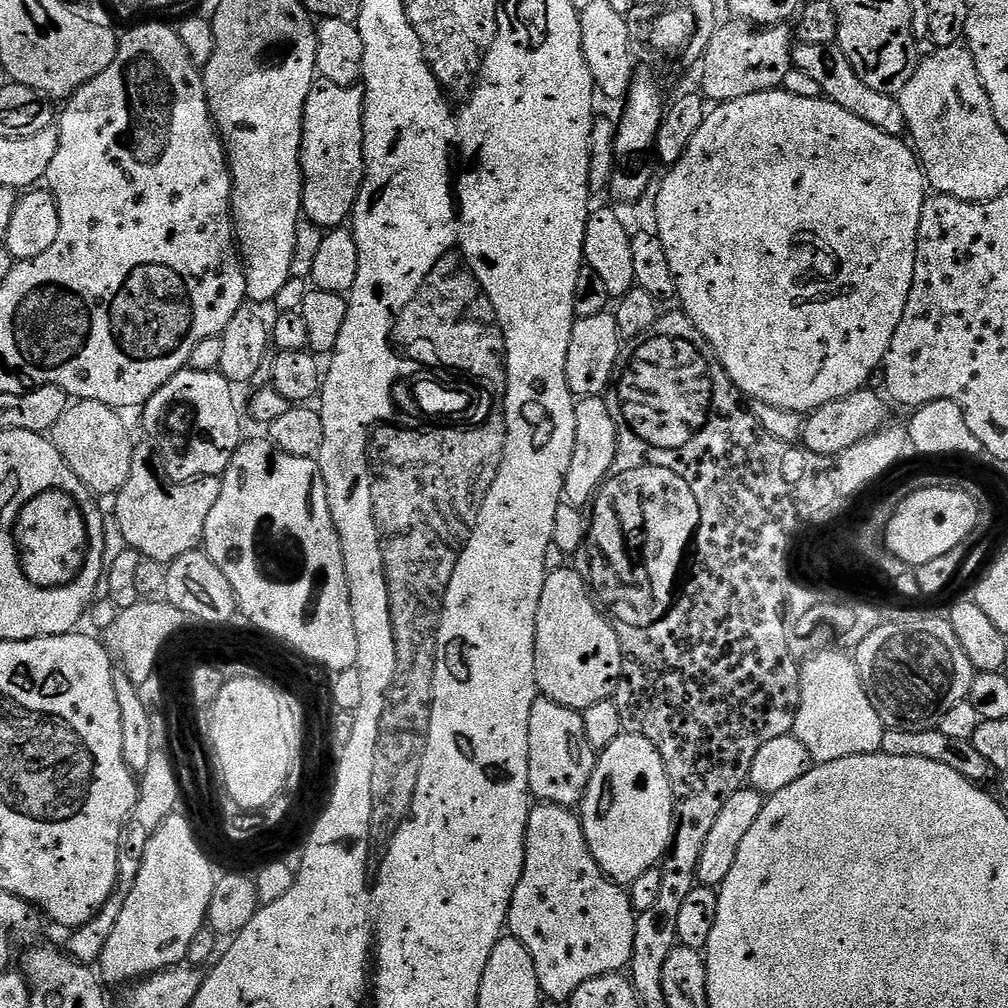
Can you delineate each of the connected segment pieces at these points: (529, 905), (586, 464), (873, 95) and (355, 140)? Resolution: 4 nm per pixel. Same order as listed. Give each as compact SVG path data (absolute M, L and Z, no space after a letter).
M537 803L528 814L524 869L512 895L506 928L511 939L530 954L541 993L547 999L549 996L552 1000L567 1002L582 982L611 972L623 973L632 963L636 917L627 891L616 881L609 880L590 854L579 815L572 808Z
M585 396L576 400L576 425L574 426L574 454L570 470L566 470L564 500L581 510L591 505L604 479L614 471L614 458L618 454L618 430L610 418L608 401L604 396Z
M797 43L792 49L792 66L802 70L802 74L808 75L813 82L818 82L823 99L842 106L842 110L850 110L850 114L858 114L862 122L870 122L870 126L878 126L882 134L903 137L907 133L906 114L902 114L899 99L878 94L878 90L870 90L870 86L866 86L866 82L862 82L862 78L854 74L854 66L850 66L850 58L846 58L846 54L842 54L842 50L836 44L806 46Z
M319 78L312 83L304 107L300 165L304 171L303 215L325 230L341 227L351 217L352 207L364 185L364 90L359 83L338 86L338 82Z

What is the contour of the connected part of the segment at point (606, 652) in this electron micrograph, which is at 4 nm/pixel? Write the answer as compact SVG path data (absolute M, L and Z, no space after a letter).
M571 566L549 572L544 577L542 598L538 602L536 619L536 687L546 700L558 702L558 706L583 710L594 706L594 702L611 700L622 674L624 655L618 642L618 634L612 628L612 621L598 607L590 595L590 585Z

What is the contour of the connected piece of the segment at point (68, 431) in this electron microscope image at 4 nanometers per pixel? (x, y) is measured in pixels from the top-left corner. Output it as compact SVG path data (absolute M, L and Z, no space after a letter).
M77 400L69 403L67 410L62 414L62 418L58 418L58 422L53 426L50 433L52 444L58 450L58 454L62 454L66 466L70 466L70 470L74 470L74 474L78 474L80 481L100 498L108 495L111 497L119 492L122 486L126 486L126 478L130 478L132 473L134 443L132 444L132 436L128 433L128 428L120 416L123 415L117 409L106 406L102 402Z

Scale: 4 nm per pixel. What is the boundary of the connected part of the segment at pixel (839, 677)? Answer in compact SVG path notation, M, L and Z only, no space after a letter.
M824 652L801 665L800 702L792 734L809 750L813 761L824 763L854 754L880 751L884 723L870 702L855 661L840 652Z

